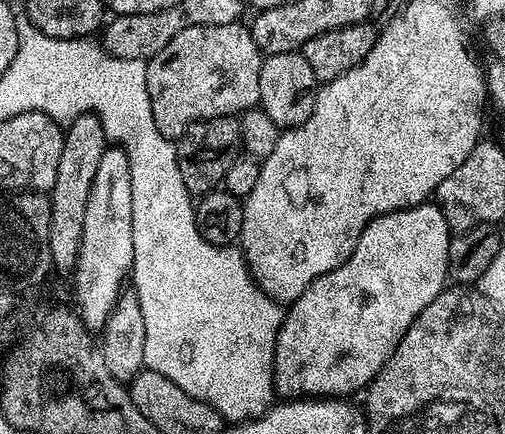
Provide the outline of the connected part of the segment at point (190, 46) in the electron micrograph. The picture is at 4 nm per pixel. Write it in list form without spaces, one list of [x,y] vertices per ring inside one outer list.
[[[236,21],[231,24],[183,28],[183,32],[171,36],[167,45],[145,62],[151,116],[155,116],[155,128],[159,128],[164,138],[176,140],[194,122],[202,122],[204,118],[240,116],[260,103],[259,68],[263,55],[251,36],[249,26],[241,25],[240,21]]]

